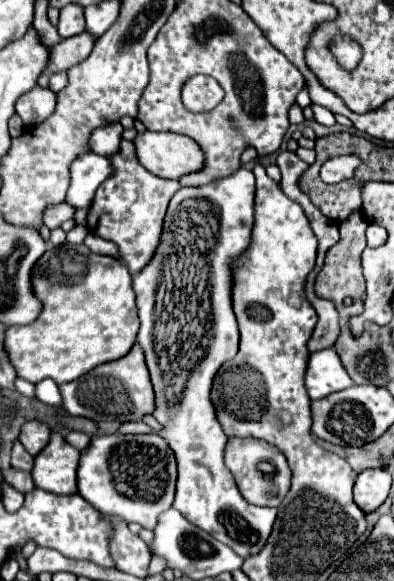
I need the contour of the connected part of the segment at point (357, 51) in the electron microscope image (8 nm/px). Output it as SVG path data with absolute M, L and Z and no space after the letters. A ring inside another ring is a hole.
M346 35L334 37L330 43L330 51L332 51L340 66L347 71L355 69L362 57L360 45Z

